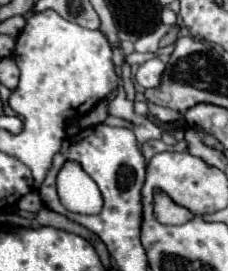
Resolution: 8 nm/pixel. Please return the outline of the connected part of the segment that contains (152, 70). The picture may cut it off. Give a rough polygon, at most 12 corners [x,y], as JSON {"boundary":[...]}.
{"boundary":[[152,58],[134,74],[142,88],[160,84],[164,64]]}

